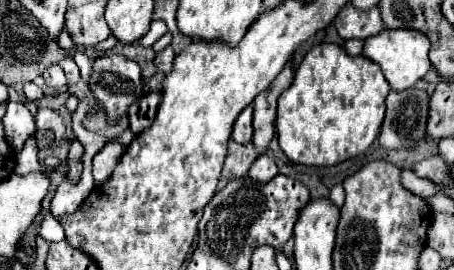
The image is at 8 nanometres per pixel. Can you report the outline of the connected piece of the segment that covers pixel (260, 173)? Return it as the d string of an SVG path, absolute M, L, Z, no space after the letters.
M261 154L249 168L249 178L255 182L267 184L273 176L277 176L277 172L279 170L277 170L277 164L273 162L273 158L269 158L267 154Z

